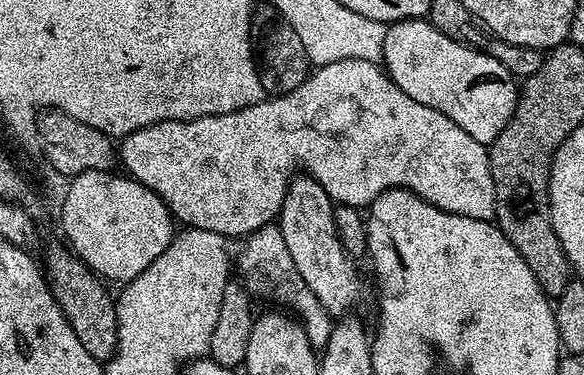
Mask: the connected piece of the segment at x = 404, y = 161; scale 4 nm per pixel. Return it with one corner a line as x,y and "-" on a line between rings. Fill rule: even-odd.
342,60
333,64
317,66
309,74
298,89
288,91
284,95
265,97
259,103
248,108
238,109
236,112
225,115
202,116
199,119
170,120
140,127
134,133
123,136
118,143
118,163
131,178
136,179
142,185
146,185
167,205
169,211
177,220
184,222
185,228
197,227
210,233
218,233
225,237
237,235
243,237
251,235
259,227
267,227
279,216
282,209
282,201
286,197
286,189
292,182
297,172
301,171
316,179
322,189
331,197
333,204
345,203
351,207
367,208
380,196
383,191
392,187
401,187
412,191
418,197
422,197
430,205
442,209
446,213
454,213
462,217
474,217
475,219
495,220
496,194
494,193
494,177
490,173
490,161
488,160
488,147
478,142
462,125
458,125
446,113
434,109
430,105
422,105
422,101
414,101
398,87
388,76
380,63
371,63
366,60

